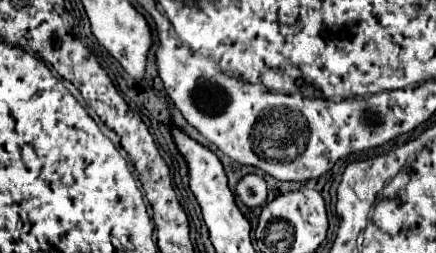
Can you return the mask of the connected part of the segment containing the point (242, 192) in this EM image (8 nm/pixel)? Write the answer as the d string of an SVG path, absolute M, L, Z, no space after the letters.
M246 174L240 178L236 184L236 196L248 206L248 208L258 208L266 204L266 180L256 174Z

